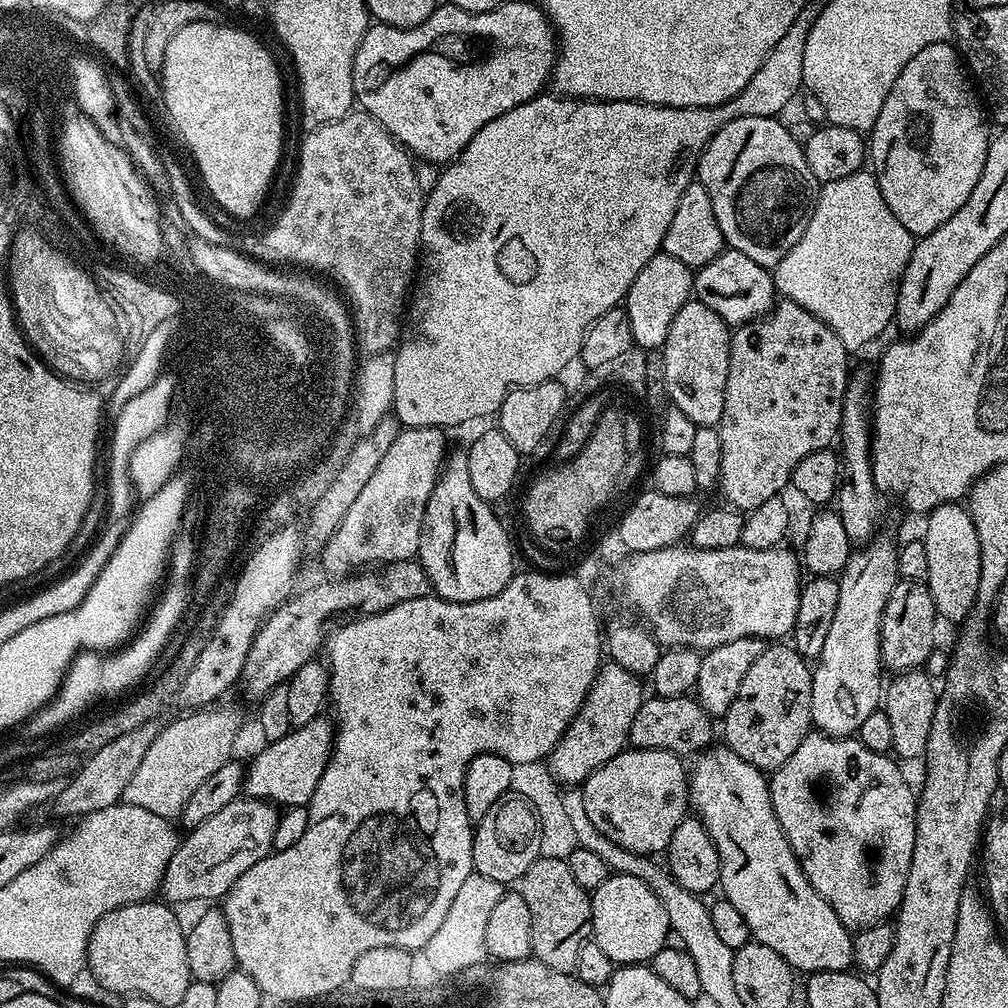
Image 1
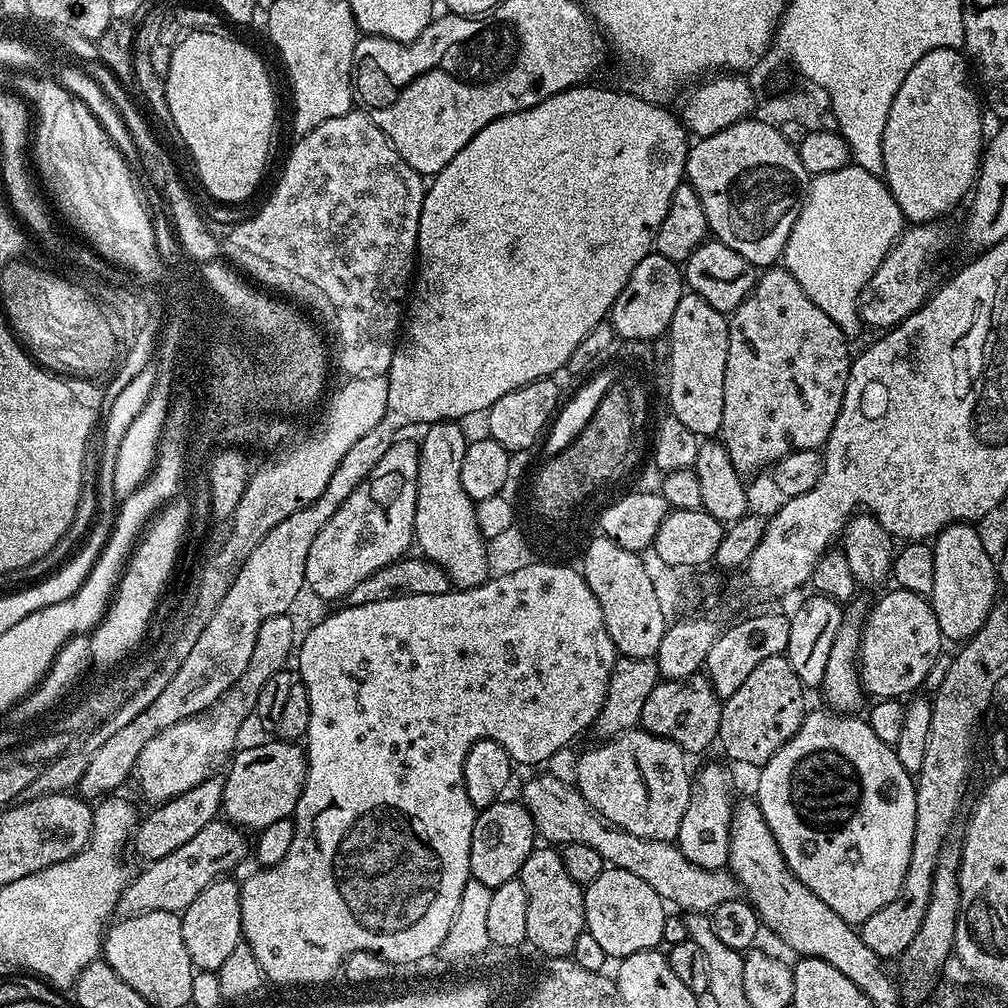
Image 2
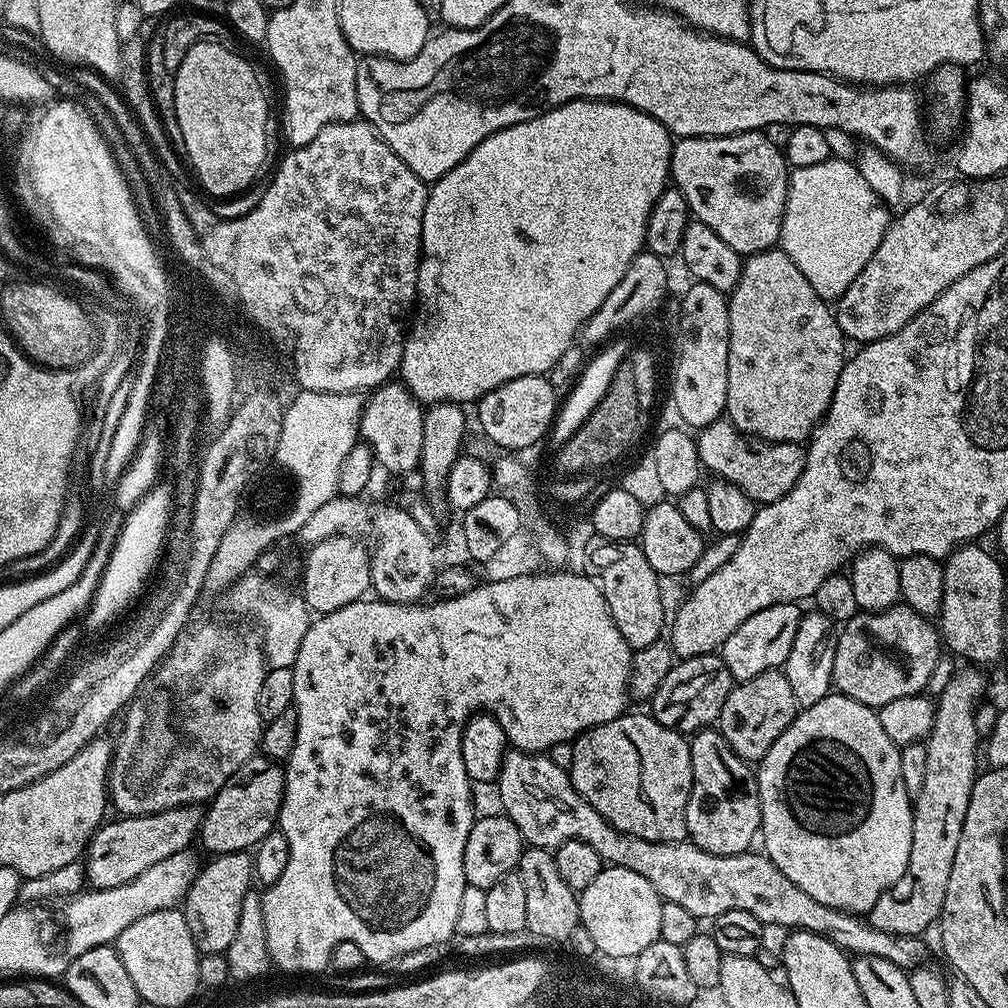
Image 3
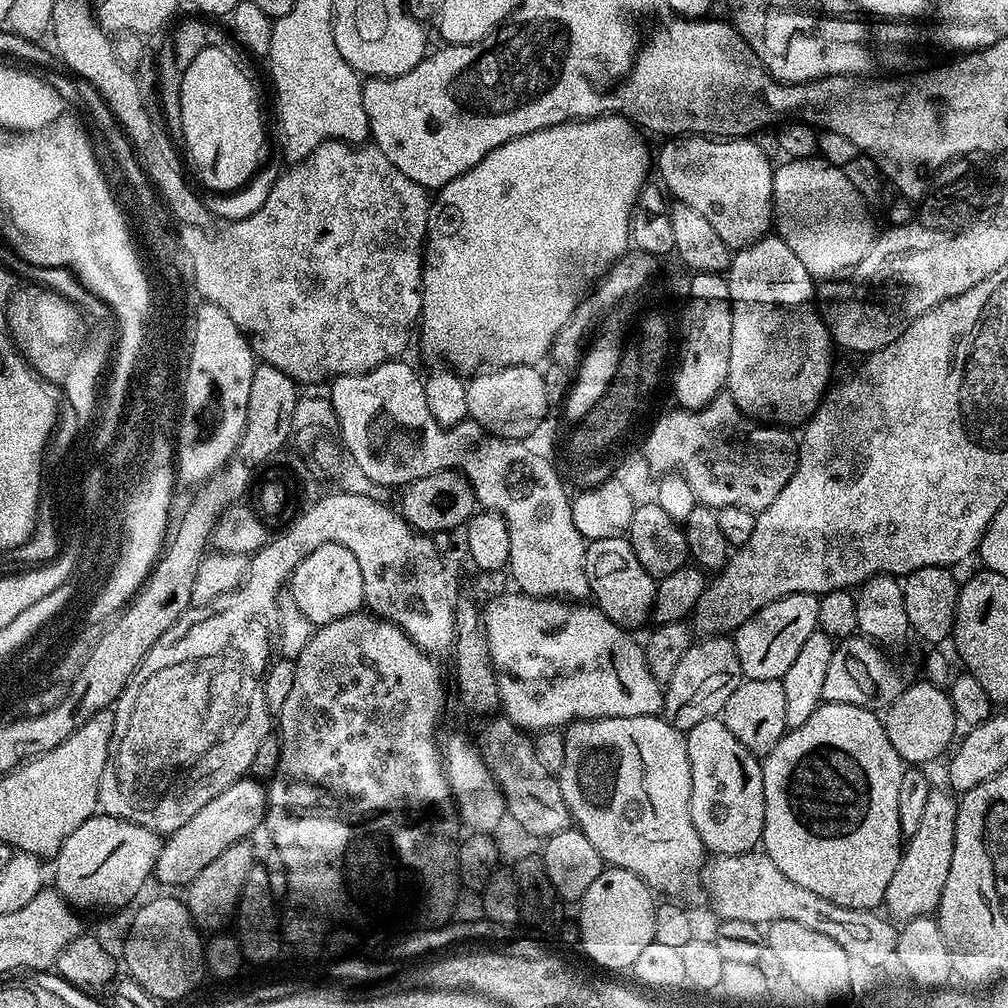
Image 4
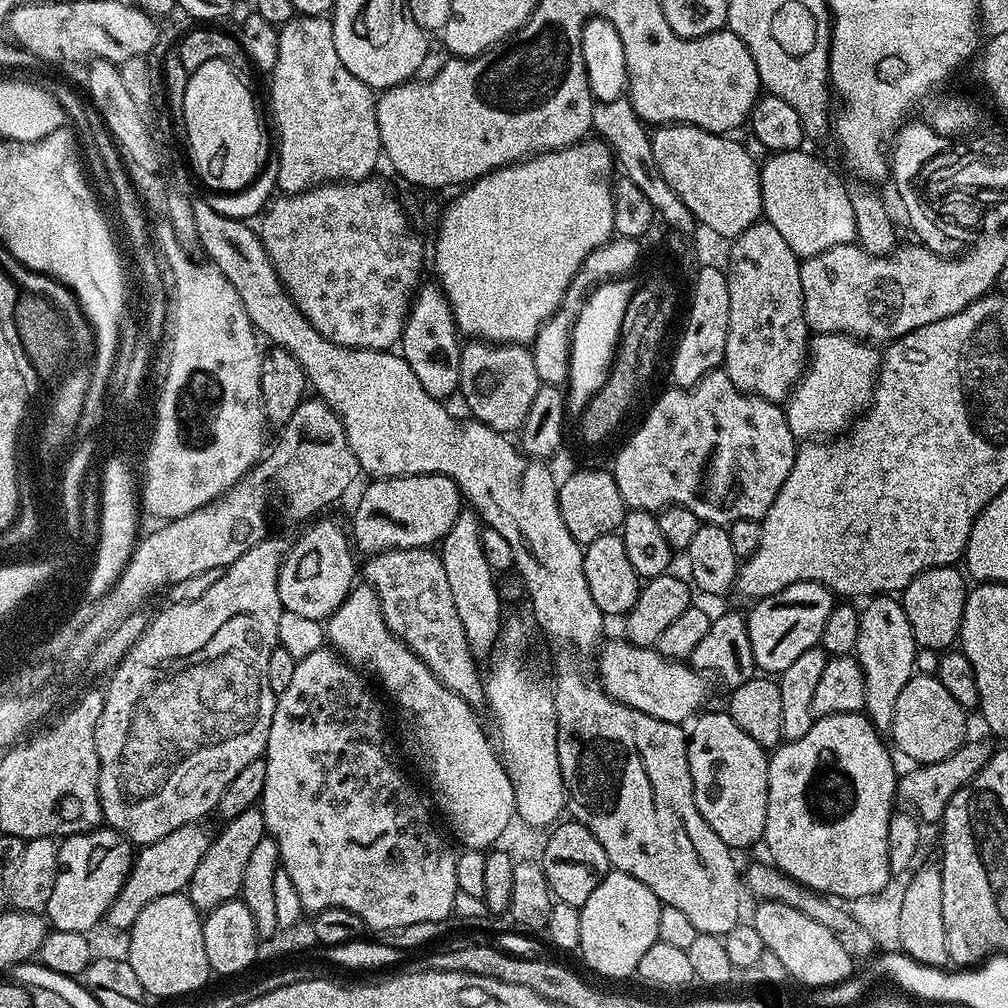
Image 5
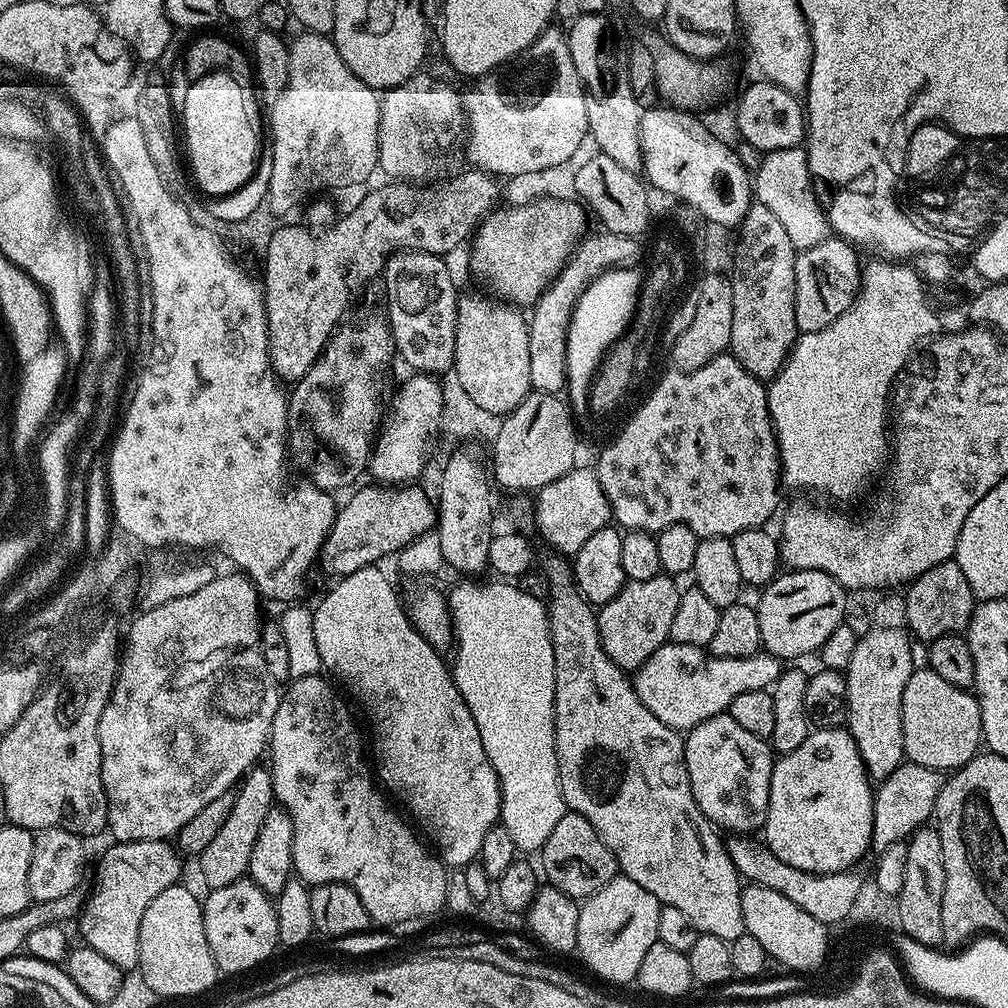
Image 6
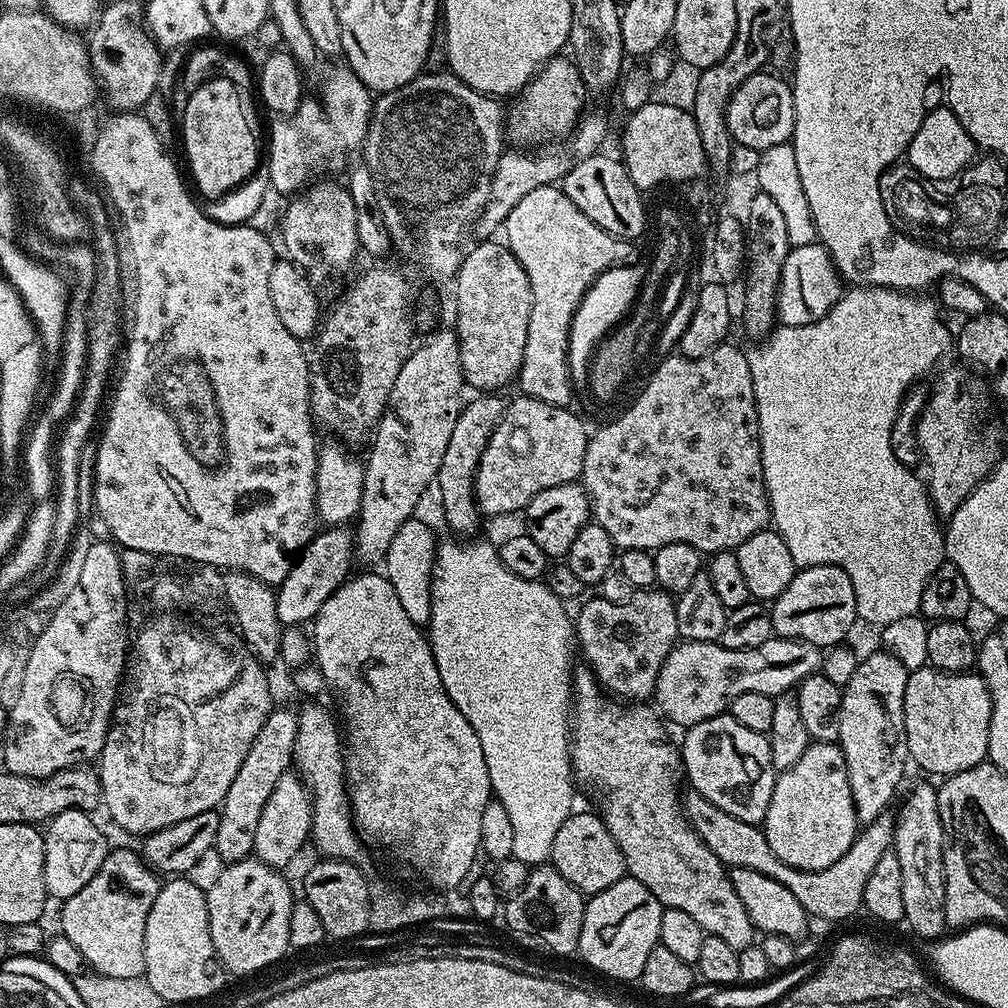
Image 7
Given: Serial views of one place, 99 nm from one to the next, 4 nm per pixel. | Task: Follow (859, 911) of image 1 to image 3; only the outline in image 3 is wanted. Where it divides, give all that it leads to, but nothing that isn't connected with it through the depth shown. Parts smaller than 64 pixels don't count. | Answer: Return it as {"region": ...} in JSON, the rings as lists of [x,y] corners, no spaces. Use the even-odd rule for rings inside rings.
{"region":[[[829,694],[826,698],[822,698],[822,702],[814,702],[814,706],[800,708],[790,726],[786,726],[786,730],[778,738],[778,742],[774,742],[770,750],[766,750],[764,759],[759,761],[755,773],[760,795],[760,832],[762,840],[764,836],[763,851],[768,859],[774,862],[774,866],[778,866],[778,870],[782,870],[782,874],[786,874],[786,878],[790,878],[790,882],[794,882],[794,886],[798,886],[798,890],[806,890],[806,894],[810,894],[814,902],[822,902],[822,906],[830,906],[840,912],[853,914],[871,912],[874,902],[878,902],[878,898],[882,898],[887,888],[894,886],[894,882],[902,878],[910,862],[914,807],[913,797],[908,795],[906,786],[902,782],[900,748],[894,742],[890,742],[886,730],[882,730],[879,711],[854,698],[839,694]]]}

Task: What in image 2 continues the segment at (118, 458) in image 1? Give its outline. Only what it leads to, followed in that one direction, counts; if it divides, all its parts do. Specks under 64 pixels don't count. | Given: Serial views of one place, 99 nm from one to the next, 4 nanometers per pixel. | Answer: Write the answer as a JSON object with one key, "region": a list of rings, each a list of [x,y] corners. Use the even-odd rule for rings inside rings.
{"region":[[[151,360],[140,370],[139,374],[129,382],[125,389],[120,391],[112,406],[106,410],[100,436],[104,440],[104,453],[99,470],[99,482],[97,484],[97,508],[94,522],[90,525],[89,532],[81,545],[81,548],[58,570],[52,572],[44,578],[44,600],[52,596],[52,600],[57,606],[63,605],[66,598],[72,597],[82,586],[82,582],[88,580],[89,572],[93,569],[94,562],[97,561],[98,554],[104,549],[109,536],[113,532],[114,522],[116,521],[116,509],[118,501],[114,494],[114,469],[115,459],[118,458],[119,447],[122,446],[123,435],[126,434],[134,419],[141,413],[143,406],[149,400],[149,394],[153,392],[153,386],[158,383],[158,363]]]}

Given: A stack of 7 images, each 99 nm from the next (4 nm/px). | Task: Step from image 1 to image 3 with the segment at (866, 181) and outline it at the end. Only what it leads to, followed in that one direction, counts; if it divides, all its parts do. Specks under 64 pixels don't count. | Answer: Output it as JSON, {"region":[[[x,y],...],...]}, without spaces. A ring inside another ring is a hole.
{"region":[[[833,158],[818,166],[792,168],[778,247],[823,300],[835,302],[878,250],[890,223],[888,212],[889,205],[870,188],[851,159]]]}

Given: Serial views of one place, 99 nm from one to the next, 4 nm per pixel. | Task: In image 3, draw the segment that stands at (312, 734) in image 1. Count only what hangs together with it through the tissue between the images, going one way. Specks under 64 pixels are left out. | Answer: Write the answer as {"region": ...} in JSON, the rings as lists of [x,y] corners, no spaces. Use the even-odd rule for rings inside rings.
{"region":[[[263,754],[251,756],[228,781],[217,790],[200,821],[198,844],[208,854],[248,852],[266,834],[277,827],[284,797],[284,769]]]}

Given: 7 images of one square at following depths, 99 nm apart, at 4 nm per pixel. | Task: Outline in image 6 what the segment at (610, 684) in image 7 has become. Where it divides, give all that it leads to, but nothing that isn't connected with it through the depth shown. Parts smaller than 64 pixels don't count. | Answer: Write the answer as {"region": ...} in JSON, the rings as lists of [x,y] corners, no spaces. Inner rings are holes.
{"region":[[[661,574],[654,578],[646,578],[646,582],[628,580],[622,591],[619,592],[610,602],[599,605],[596,613],[598,622],[598,634],[606,654],[613,660],[619,668],[624,669],[625,673],[635,673],[658,650],[658,646],[669,643],[670,626],[674,626],[674,613],[678,610],[678,602],[682,591],[681,585],[673,577]]]}

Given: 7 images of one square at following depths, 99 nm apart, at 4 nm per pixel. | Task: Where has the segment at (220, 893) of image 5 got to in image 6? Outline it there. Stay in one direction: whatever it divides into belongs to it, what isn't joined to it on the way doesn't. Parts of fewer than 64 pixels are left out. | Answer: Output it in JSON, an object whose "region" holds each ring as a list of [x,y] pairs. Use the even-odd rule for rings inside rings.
{"region":[[[253,766],[244,773],[235,789],[236,797],[230,815],[226,817],[226,822],[220,827],[216,837],[211,840],[210,846],[206,846],[206,850],[198,857],[200,872],[209,889],[230,886],[230,882],[245,879],[258,830],[262,830],[262,822],[266,822],[266,814],[270,814],[276,799],[272,773],[267,767],[260,767]]]}

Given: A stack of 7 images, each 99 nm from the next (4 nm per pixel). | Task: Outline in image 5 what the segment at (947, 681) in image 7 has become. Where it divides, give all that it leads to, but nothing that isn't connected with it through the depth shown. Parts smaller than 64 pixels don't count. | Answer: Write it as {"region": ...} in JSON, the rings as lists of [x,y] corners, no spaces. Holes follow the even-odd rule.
{"region":[[[913,674],[910,682],[902,686],[902,694],[898,694],[898,702],[894,702],[894,718],[890,735],[891,743],[896,743],[895,751],[909,756],[917,765],[942,762],[954,750],[958,750],[965,742],[968,732],[969,713],[942,686],[935,675]]]}

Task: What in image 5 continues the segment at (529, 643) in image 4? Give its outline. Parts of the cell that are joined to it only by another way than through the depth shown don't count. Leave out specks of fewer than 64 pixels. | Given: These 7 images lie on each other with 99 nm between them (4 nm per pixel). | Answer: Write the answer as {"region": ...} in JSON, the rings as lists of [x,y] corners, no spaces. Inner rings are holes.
{"region":[[[619,639],[610,641],[608,645],[605,643],[598,652],[598,679],[610,698],[662,722],[678,725],[683,725],[684,720],[691,721],[705,707],[708,684],[704,680],[707,679],[695,668],[678,660],[667,660],[655,647],[639,648],[636,644],[629,644],[627,639]]]}

